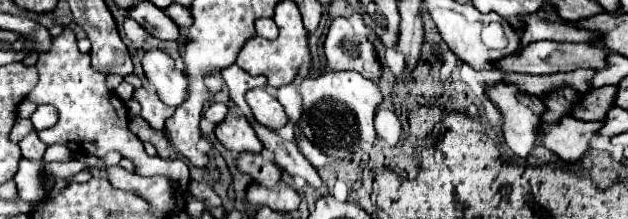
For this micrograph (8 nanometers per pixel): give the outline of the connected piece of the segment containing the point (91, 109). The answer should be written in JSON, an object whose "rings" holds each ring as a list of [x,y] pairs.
{"rings":[[[65,28],[65,32],[53,38],[51,52],[39,54],[35,64],[39,80],[37,86],[25,96],[25,100],[33,104],[51,104],[59,112],[59,120],[49,130],[39,130],[39,138],[45,144],[65,144],[73,154],[93,154],[105,156],[109,150],[121,152],[125,158],[135,162],[135,172],[141,176],[169,176],[173,182],[181,186],[181,190],[189,184],[188,165],[179,158],[163,160],[159,156],[149,156],[143,148],[143,142],[129,130],[129,110],[121,98],[115,96],[105,84],[105,74],[99,74],[91,68],[89,54],[81,54],[77,48],[75,34]]]}

